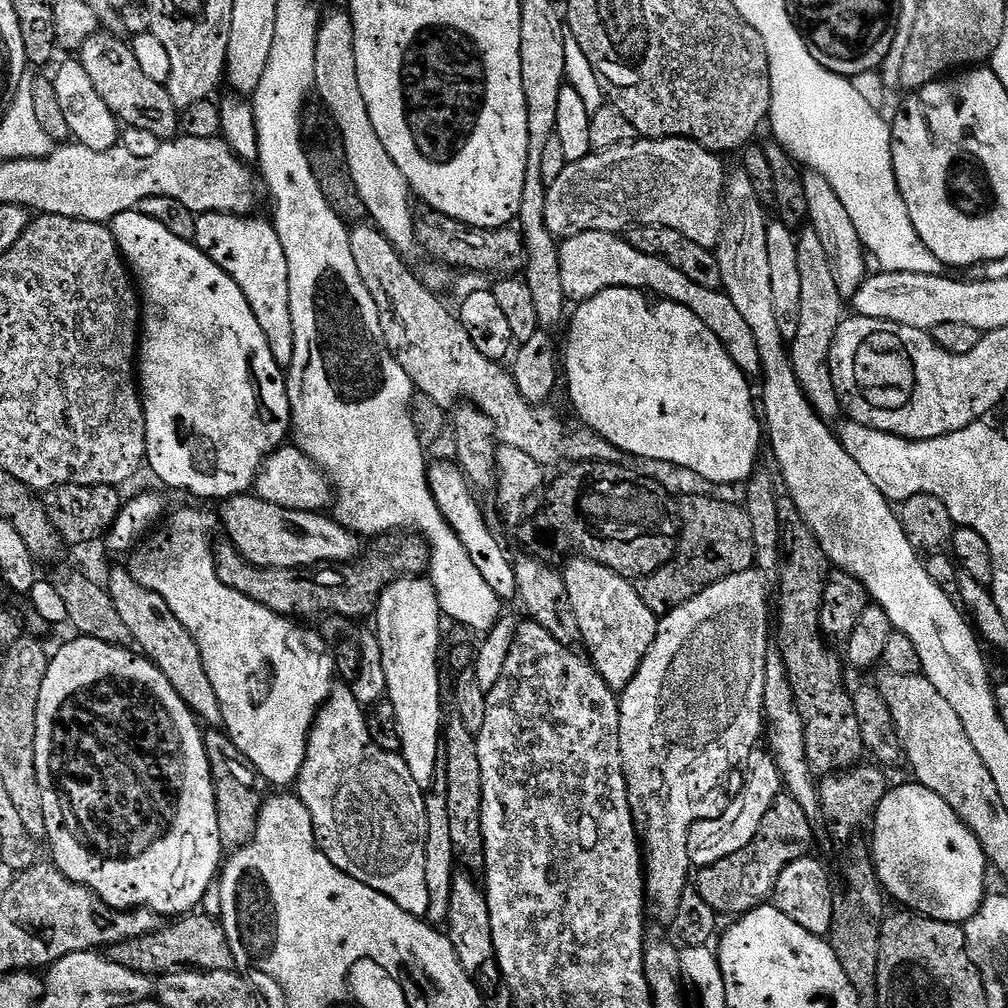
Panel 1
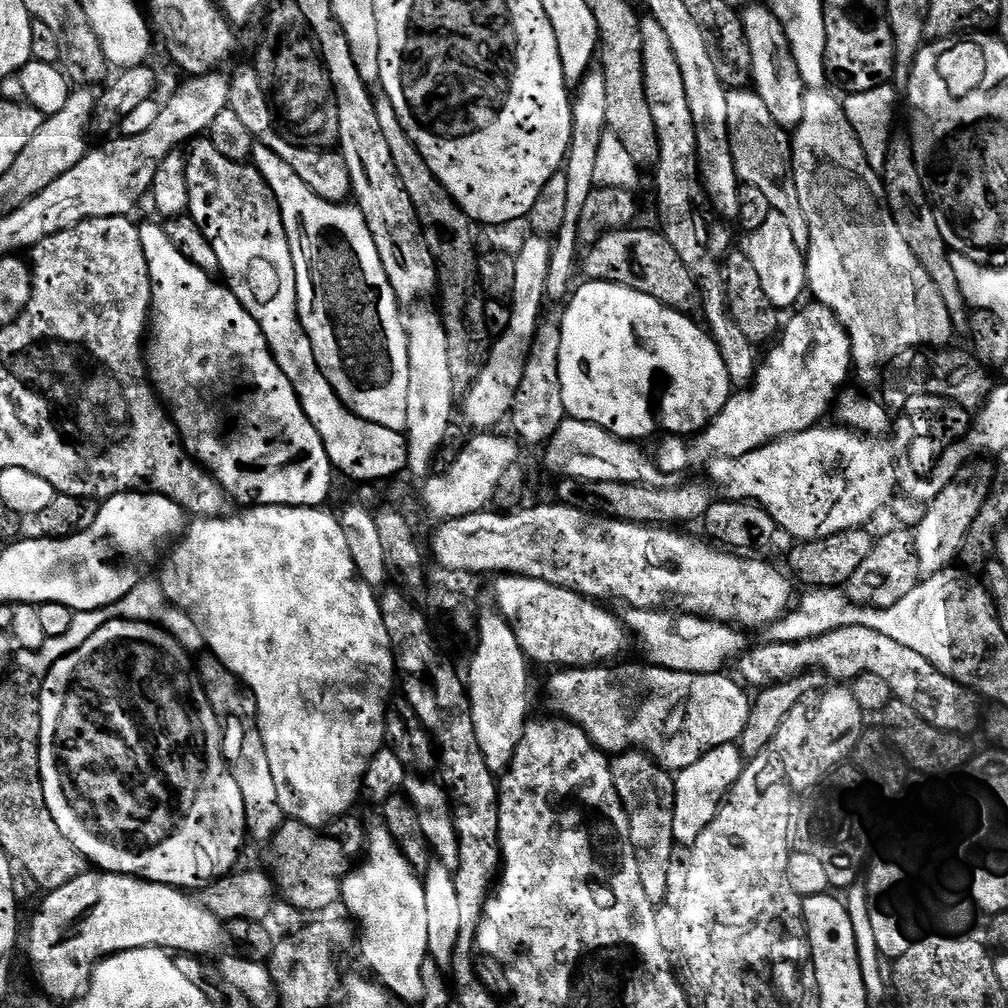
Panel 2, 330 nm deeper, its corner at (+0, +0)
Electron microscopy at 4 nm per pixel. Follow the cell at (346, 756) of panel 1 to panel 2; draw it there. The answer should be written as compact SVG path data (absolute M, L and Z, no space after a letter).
M377 822L366 832L366 855L348 873L344 883L340 885L342 904L348 907L348 912L360 923L360 932L364 935L364 960L373 968L375 979L383 984L397 999L405 1005L416 1006L424 999L424 966L429 959L426 890L421 873L416 871L410 862L406 862L406 854L398 850L398 842L388 827Z

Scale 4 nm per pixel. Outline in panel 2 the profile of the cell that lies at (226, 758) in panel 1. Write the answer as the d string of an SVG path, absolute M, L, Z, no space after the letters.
M348 814L343 818L332 821L326 830L312 828L291 818L285 819L281 828L274 834L274 838L268 841L267 871L276 884L276 891L292 908L300 912L324 912L332 903L341 899L340 885L348 877L354 865L366 852L366 828L355 820L355 815Z

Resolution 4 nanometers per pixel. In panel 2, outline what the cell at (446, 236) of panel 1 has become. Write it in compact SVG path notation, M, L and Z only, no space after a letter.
M633 226L606 233L598 242L587 245L578 264L579 271L584 271L585 281L601 280L626 286L630 290L638 290L638 294L650 294L650 298L676 312L695 313L695 308L697 311L701 307L696 279L690 274L690 270L686 270L686 262L678 258L674 246L670 246L663 231L655 231Z

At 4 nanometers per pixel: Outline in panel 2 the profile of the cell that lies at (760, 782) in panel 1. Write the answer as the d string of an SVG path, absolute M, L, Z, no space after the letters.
M727 744L705 752L698 758L698 762L694 762L694 766L686 766L675 773L676 801L672 813L674 814L674 838L677 845L690 846L698 838L698 834L702 834L702 830L706 830L710 826L710 822L714 822L714 818L720 813L721 804L738 782L745 767L746 757L742 755L739 747L736 744Z

